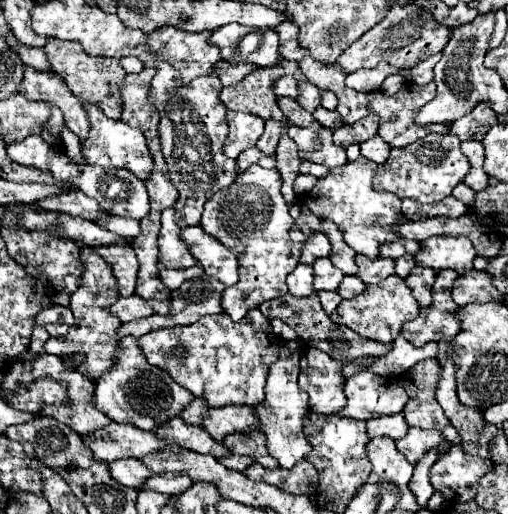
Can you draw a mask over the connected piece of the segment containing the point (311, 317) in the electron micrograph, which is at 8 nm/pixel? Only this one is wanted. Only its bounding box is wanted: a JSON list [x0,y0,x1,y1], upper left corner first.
[259,294,391,362]

